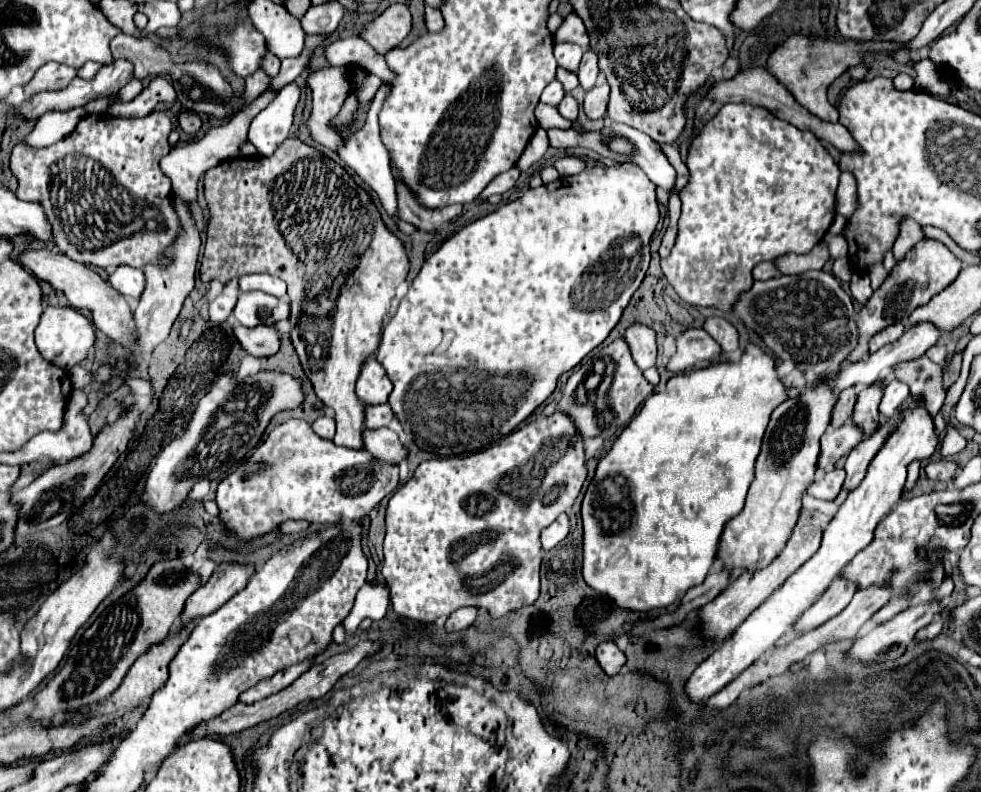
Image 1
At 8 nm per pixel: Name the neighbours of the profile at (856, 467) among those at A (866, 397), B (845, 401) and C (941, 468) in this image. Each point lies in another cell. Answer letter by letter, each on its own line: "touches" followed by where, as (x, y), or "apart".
A: touches (871, 434)
B: apart
C: apart

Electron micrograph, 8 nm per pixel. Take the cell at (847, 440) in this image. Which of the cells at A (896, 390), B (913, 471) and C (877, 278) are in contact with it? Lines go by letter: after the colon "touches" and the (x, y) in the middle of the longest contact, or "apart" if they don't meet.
A: apart
B: apart
C: apart

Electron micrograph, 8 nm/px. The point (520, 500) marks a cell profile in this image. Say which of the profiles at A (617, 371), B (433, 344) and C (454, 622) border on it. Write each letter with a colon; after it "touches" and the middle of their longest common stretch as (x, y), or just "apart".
A: touches (572, 424)
B: touches (501, 437)
C: touches (459, 609)

